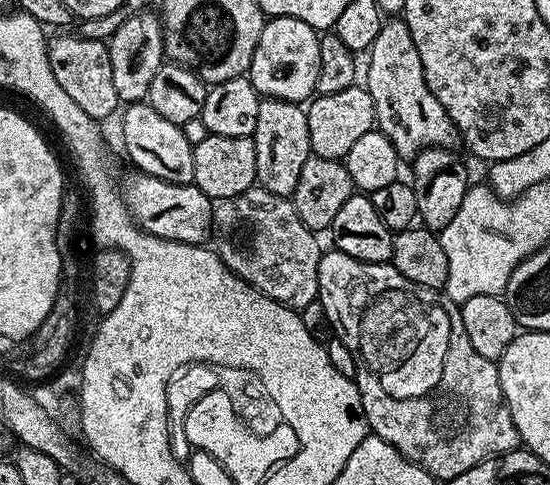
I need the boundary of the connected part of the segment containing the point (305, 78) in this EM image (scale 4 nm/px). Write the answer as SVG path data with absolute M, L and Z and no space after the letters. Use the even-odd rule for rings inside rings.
M296 17L267 18L248 72L250 84L258 90L259 96L302 105L315 94L316 77L320 77L319 32L312 25L304 25L304 21L296 21Z

